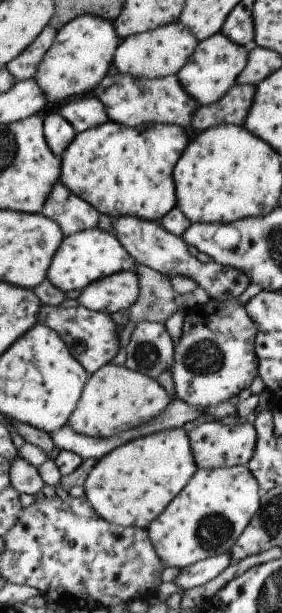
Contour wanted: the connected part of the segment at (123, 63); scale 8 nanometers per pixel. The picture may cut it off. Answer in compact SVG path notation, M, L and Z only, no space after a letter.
M178 21L122 40L119 50L116 51L114 64L118 72L135 77L161 79L178 75L195 54L199 41L195 33Z

